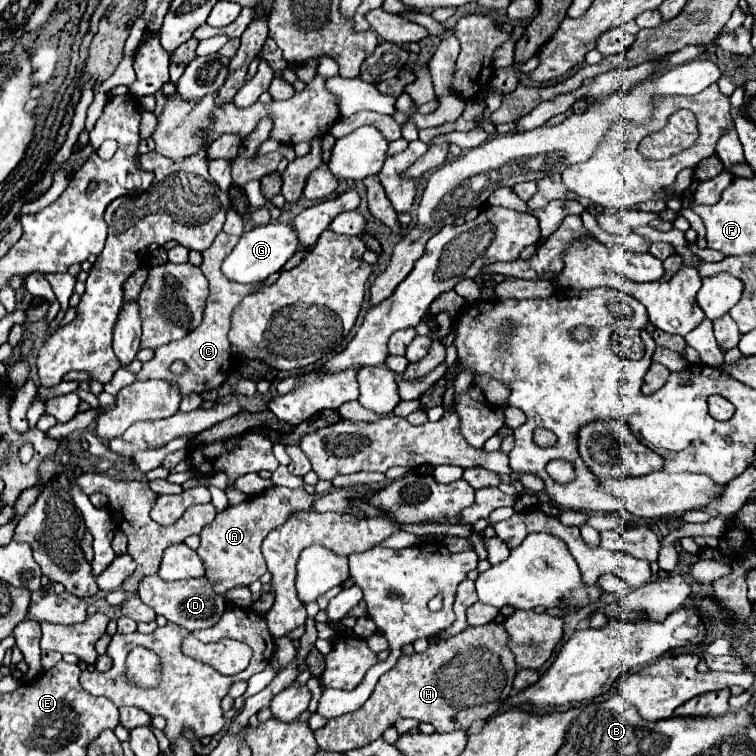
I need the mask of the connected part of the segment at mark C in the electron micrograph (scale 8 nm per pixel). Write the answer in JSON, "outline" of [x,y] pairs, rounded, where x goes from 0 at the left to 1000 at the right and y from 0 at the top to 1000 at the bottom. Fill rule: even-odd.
{"outline":[[[290,308],[282,319],[282,324],[276,329],[269,332],[269,348],[266,348],[266,358],[276,372],[276,393],[274,393],[274,406],[271,406],[271,417],[266,430],[253,438],[247,446],[237,448],[237,451],[224,451],[221,456],[213,456],[210,462],[205,462],[205,472],[194,480],[189,480],[189,488],[181,493],[181,501],[194,504],[194,501],[218,501],[218,504],[231,504],[239,522],[255,522],[255,520],[271,520],[279,515],[290,515],[298,501],[306,493],[306,454],[300,448],[303,440],[303,419],[311,409],[311,403],[329,388],[340,385],[345,380],[343,377],[319,377],[313,380],[308,372],[300,372],[300,366],[295,366],[295,361],[290,358],[290,351],[295,345],[295,340],[300,335],[306,335],[306,329],[313,324],[316,313],[311,311],[300,311],[300,308]],[[229,478],[245,478],[250,483],[247,493],[237,496],[226,496],[224,483]]]}

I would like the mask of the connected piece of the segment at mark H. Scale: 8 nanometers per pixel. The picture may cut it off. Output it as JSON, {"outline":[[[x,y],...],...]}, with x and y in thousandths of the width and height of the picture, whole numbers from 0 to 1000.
{"outline":[[[660,824],[639,827],[639,829],[618,829],[612,837],[594,843],[594,845],[581,845],[575,853],[567,853],[562,864],[546,864],[544,869],[533,866],[525,880],[512,888],[504,901],[499,903],[493,919],[483,927],[483,933],[467,943],[435,951],[427,964],[417,967],[419,985],[430,993],[464,993],[472,988],[485,985],[485,980],[496,980],[507,972],[509,964],[522,959],[525,951],[546,948],[560,956],[570,956],[581,970],[594,970],[604,964],[620,964],[620,959],[631,951],[647,951],[673,922],[679,898],[684,890],[684,877],[681,869],[673,858],[673,837],[665,832]]]}

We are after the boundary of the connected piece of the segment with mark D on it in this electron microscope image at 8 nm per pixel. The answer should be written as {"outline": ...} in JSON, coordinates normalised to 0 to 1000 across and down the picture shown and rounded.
{"outline":[[[200,761],[184,771],[184,790],[192,800],[205,806],[208,813],[216,813],[221,821],[234,824],[250,835],[282,829],[300,806],[298,790],[282,782],[274,763],[261,763],[247,769],[216,769],[210,761]]]}

